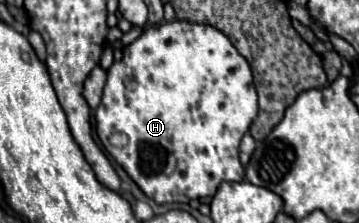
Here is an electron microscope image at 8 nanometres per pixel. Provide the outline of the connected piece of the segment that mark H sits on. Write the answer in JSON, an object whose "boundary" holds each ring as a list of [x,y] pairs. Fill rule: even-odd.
{"boundary":[[[174,20],[174,22],[162,22],[158,26],[146,28],[140,38],[136,38],[132,44],[128,44],[124,48],[122,60],[114,62],[108,70],[104,96],[102,96],[100,106],[94,112],[94,118],[96,118],[96,134],[98,134],[100,142],[104,144],[104,148],[108,150],[108,154],[126,170],[126,174],[138,184],[138,188],[148,198],[152,198],[156,204],[170,204],[170,202],[184,204],[184,202],[190,202],[192,198],[214,196],[222,182],[242,182],[244,180],[244,166],[238,160],[238,144],[240,144],[242,136],[248,132],[256,114],[258,114],[258,98],[256,98],[256,88],[252,82],[252,72],[250,72],[248,62],[244,62],[244,56],[232,46],[232,42],[220,30],[216,30],[212,26]],[[116,132],[122,132],[128,136],[128,144],[124,148],[116,148],[108,142],[108,138]]]}

